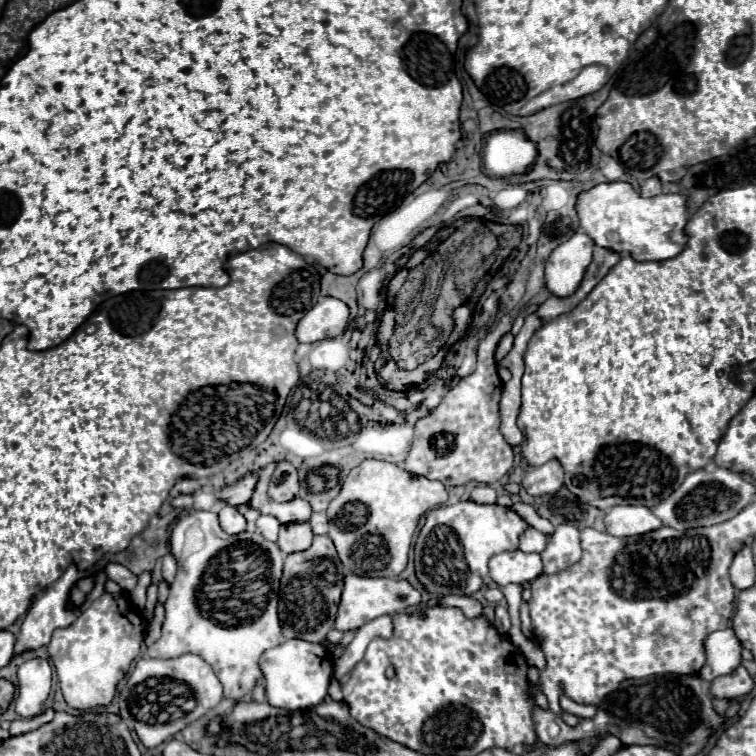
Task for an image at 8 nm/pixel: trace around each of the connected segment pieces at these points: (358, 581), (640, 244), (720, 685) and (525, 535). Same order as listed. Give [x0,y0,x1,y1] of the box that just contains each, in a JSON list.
[[336,574,422,632],[576,182,688,260],[710,666,754,700],[518,526,548,552]]

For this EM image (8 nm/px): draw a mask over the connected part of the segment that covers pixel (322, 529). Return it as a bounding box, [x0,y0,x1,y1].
[310,512,328,534]

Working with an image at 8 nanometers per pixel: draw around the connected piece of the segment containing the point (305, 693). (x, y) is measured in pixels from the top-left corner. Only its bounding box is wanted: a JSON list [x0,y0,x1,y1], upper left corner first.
[260,640,332,710]

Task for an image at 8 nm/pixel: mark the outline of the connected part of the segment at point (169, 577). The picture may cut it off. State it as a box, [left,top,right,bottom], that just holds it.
[162,554,176,582]

